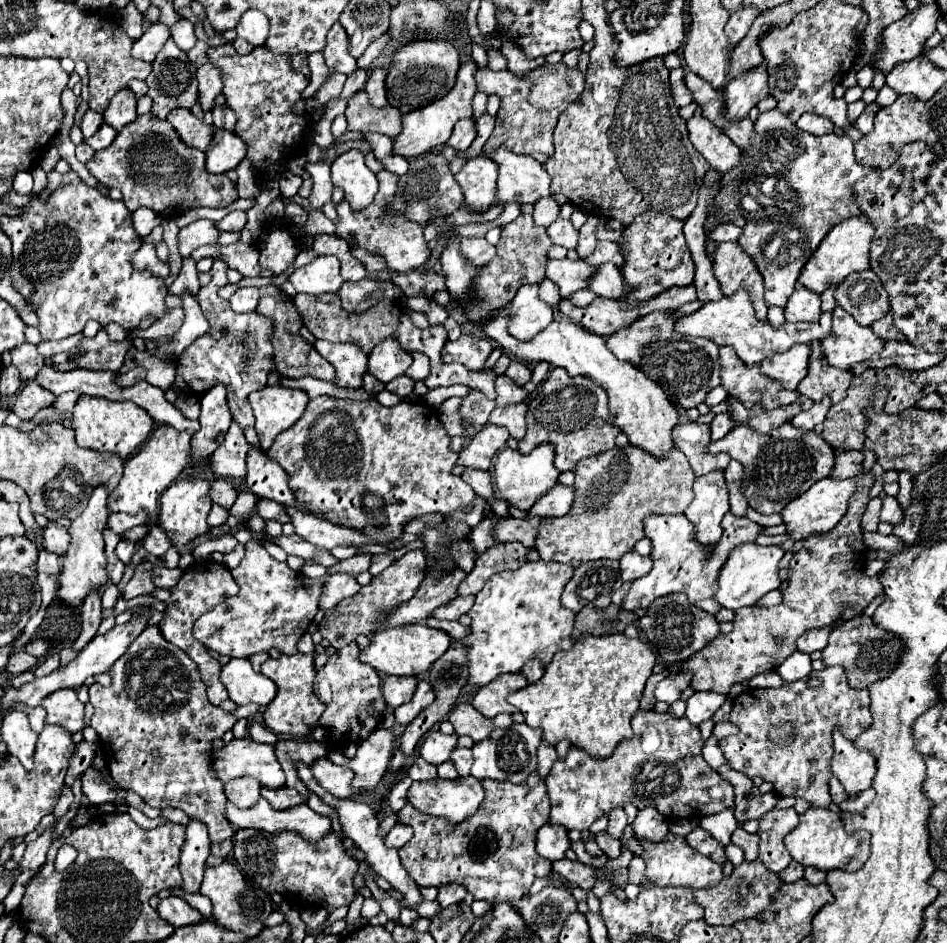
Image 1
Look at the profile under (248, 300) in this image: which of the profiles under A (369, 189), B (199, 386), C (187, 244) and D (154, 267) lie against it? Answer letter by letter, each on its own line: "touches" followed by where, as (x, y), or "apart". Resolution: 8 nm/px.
A: apart
B: touches (238, 311)
C: apart
D: apart

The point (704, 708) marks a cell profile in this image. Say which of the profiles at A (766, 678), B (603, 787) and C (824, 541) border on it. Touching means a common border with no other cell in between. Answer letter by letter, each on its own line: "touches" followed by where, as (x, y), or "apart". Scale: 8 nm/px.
A: apart
B: touches (690, 721)
C: touches (712, 691)

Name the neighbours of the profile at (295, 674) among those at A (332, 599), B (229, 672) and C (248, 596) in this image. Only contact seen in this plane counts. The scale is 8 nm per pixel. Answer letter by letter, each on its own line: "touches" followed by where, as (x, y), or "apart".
A: apart
B: touches (274, 686)
C: touches (289, 654)

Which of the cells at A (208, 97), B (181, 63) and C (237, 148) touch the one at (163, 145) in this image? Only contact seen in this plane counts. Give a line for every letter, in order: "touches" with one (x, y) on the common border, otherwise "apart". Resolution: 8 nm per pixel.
A: apart
B: touches (156, 117)
C: touches (209, 171)

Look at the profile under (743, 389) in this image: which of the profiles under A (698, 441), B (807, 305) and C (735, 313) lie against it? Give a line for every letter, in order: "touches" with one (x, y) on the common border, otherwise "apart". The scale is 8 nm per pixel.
A: apart
B: apart
C: touches (737, 356)

